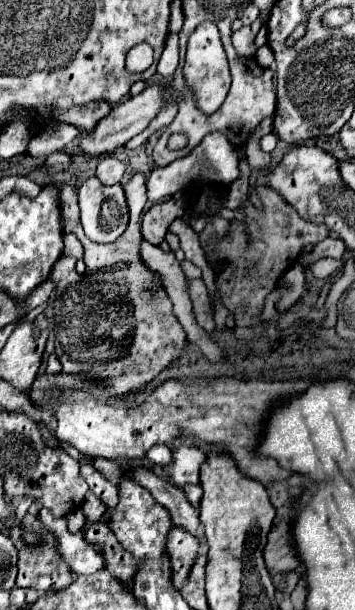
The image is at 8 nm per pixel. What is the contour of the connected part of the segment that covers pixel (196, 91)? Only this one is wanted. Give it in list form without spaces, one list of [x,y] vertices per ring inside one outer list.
[[[202,22],[195,28],[187,43],[183,74],[187,85],[195,96],[195,104],[203,114],[213,114],[225,102],[231,86],[231,75],[226,53],[221,46],[221,38],[217,34],[217,26],[213,22]]]

